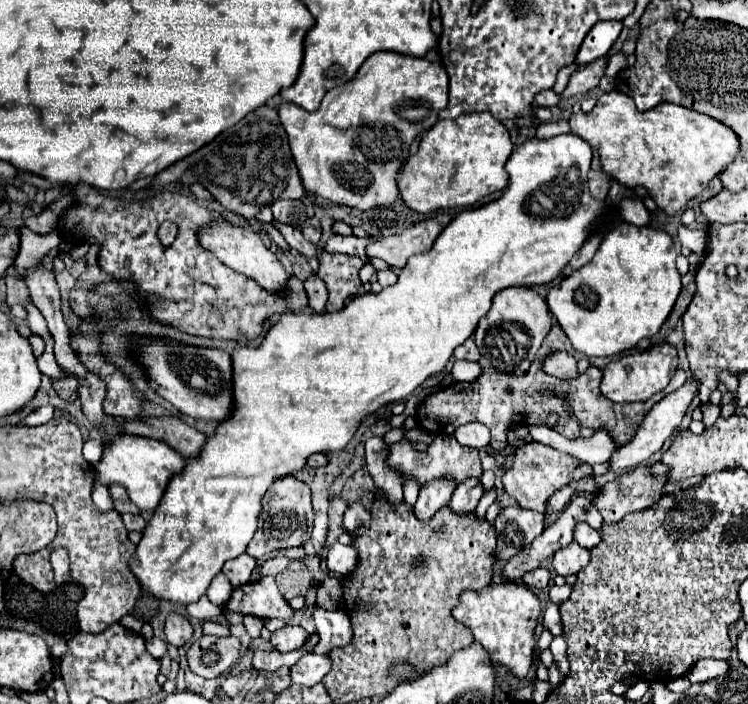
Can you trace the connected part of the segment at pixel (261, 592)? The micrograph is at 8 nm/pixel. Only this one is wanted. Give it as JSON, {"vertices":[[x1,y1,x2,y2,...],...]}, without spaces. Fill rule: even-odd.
{"vertices":[[262,577,256,583,236,587,228,603,224,605,224,615,226,613,252,615,260,619,284,619,284,621,294,617,294,609,278,591,274,577]]}

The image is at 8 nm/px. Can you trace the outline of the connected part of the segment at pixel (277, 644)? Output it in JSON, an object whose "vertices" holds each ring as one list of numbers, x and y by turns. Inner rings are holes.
{"vertices":[[286,625,284,629,278,629,276,633,272,633,272,645,276,651,282,651,282,653,302,649,308,643,308,639,310,639,310,633,302,627]]}

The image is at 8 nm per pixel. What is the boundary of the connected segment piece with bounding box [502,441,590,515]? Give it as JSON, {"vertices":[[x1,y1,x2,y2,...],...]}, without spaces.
{"vertices":[[530,441,530,443,518,443,518,449,514,453,514,467,510,467,502,475,502,485,506,495,510,495,520,507,548,513,548,499,564,485,568,485,572,479,590,475,590,465,580,463,572,455,560,453,548,445]]}

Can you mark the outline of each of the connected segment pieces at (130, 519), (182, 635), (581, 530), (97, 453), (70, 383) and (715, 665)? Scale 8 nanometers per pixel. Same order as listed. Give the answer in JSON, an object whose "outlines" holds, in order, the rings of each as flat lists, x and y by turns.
{"outlines":[[[124,513,122,515,122,519,124,519,124,525,126,525,126,529,128,531,142,531,144,529,144,519,140,517,140,515,132,515,132,513]],[[170,613,166,619,164,633,166,633,166,641,180,649,182,645,186,645,192,639,192,625,184,615]],[[578,523,576,529,574,529,574,541,580,545,580,547,586,547,586,549,592,549,600,543,600,535,596,529,592,529,590,525,586,523]],[[86,441,84,443,84,459,90,465,96,465,102,457,102,441]],[[64,371,62,379,56,379,54,383,54,391,56,395,64,401,64,403,74,403,78,399,78,377,70,371]],[[700,659,688,673,688,679,692,683,702,683,712,677,720,677,728,673,728,661,716,661,716,659]]]}

